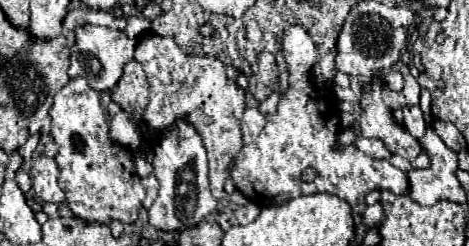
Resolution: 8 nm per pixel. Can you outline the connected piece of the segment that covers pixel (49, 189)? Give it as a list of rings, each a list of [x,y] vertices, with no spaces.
[[[40,154],[32,162],[30,178],[32,178],[34,192],[42,202],[50,202],[56,206],[64,202],[64,192],[58,188],[58,166],[52,158]]]

